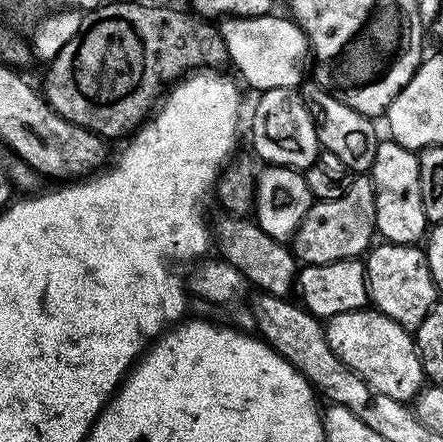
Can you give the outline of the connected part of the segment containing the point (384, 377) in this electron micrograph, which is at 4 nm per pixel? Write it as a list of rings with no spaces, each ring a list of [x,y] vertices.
[[[372,307],[339,313],[327,318],[324,334],[330,343],[330,351],[334,351],[334,355],[338,355],[342,363],[346,363],[346,367],[353,369],[370,388],[382,391],[382,395],[390,395],[390,399],[408,403],[420,394],[421,389],[425,388],[424,368],[420,362],[420,355],[416,352],[413,334],[405,326],[399,325],[397,321],[386,316],[385,313]]]

